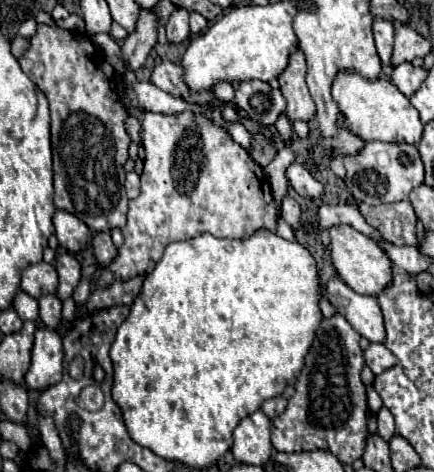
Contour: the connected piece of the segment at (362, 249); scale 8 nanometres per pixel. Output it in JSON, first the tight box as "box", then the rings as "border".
{"box":[329,224,391,294],"border":[[[339,224],[329,228],[329,236],[331,236],[331,262],[339,274],[339,278],[353,288],[357,294],[379,294],[379,290],[383,290],[383,286],[387,286],[387,282],[391,282],[391,260],[387,258],[387,254],[365,234],[359,234],[355,228],[347,226],[347,224]]]}

